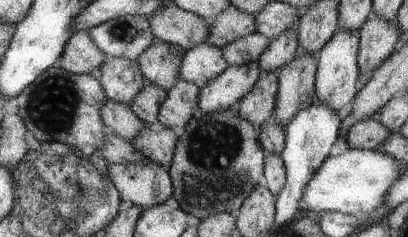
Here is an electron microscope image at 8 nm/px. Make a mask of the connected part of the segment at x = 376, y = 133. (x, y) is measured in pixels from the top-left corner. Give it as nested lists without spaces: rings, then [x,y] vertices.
[[[375,117],[360,119],[346,133],[346,144],[350,149],[378,150],[390,137],[390,129]]]

